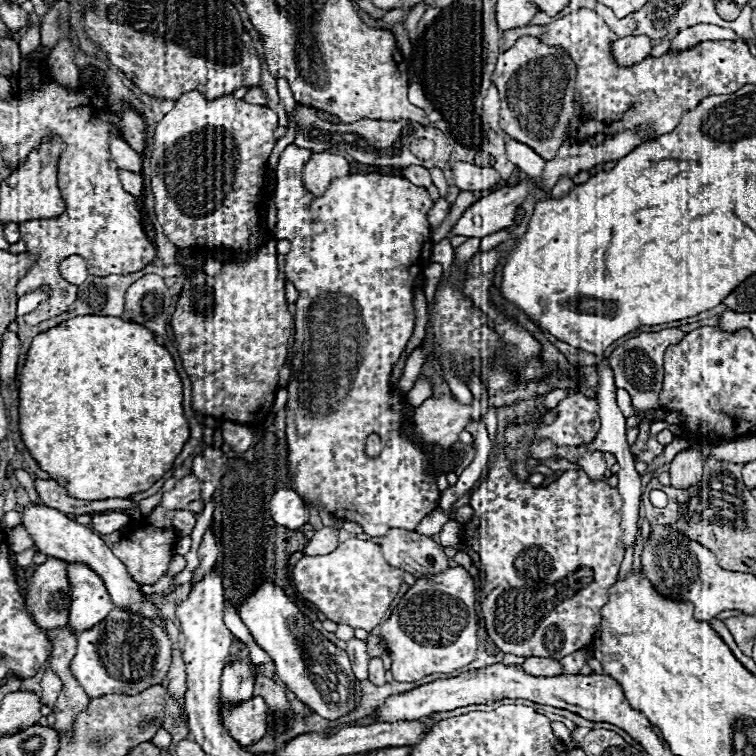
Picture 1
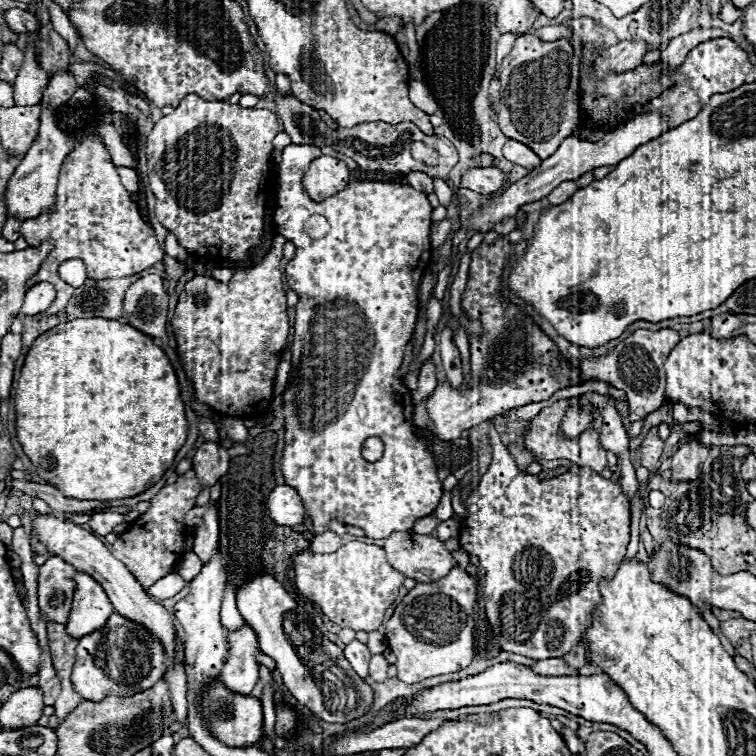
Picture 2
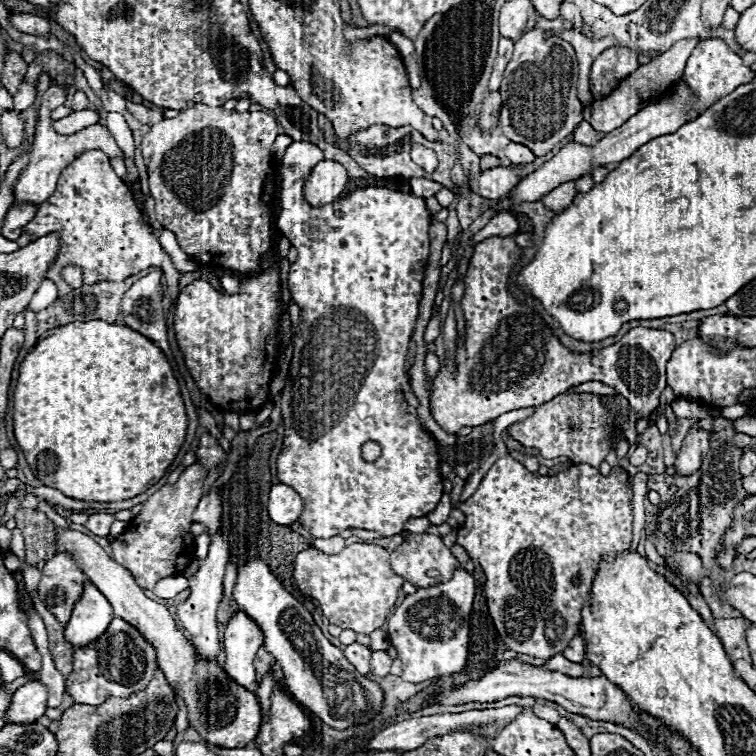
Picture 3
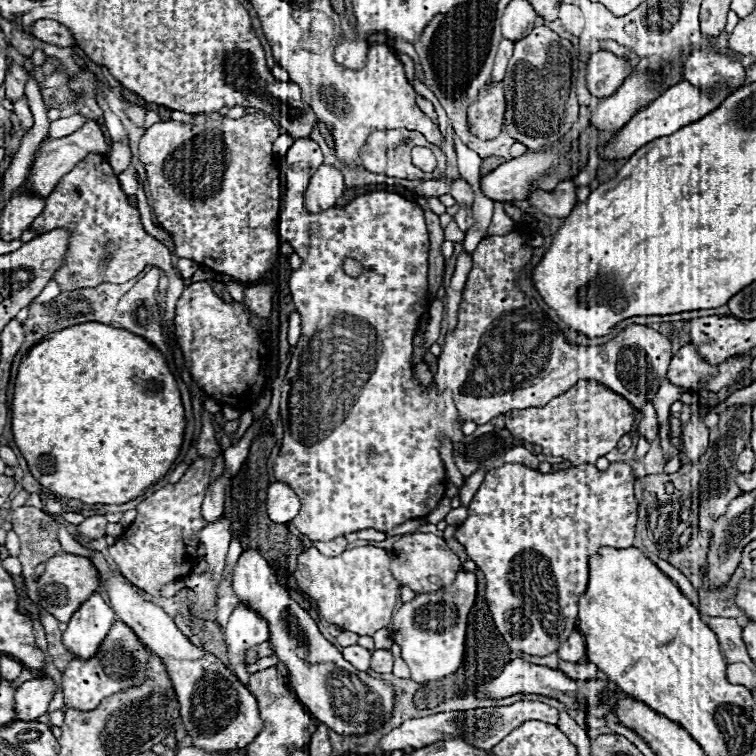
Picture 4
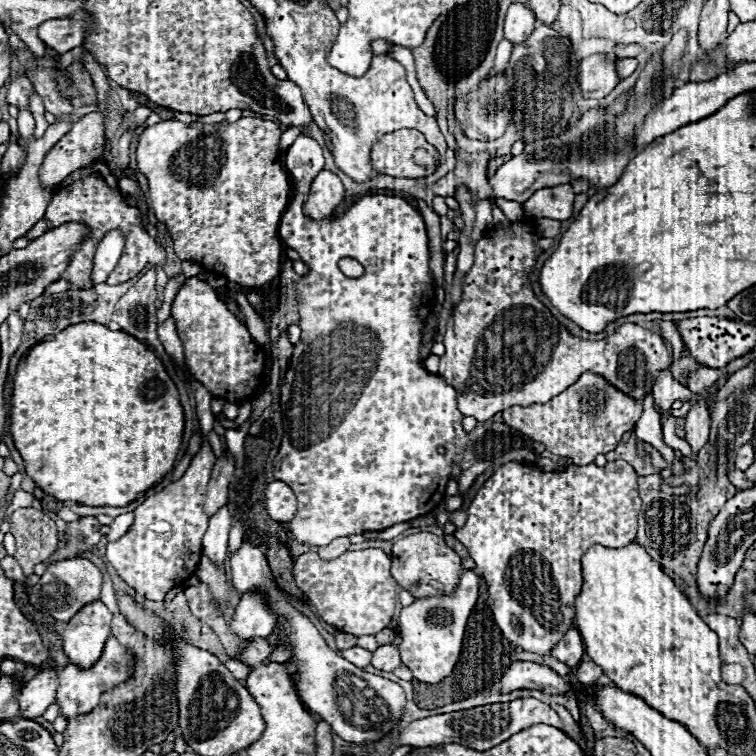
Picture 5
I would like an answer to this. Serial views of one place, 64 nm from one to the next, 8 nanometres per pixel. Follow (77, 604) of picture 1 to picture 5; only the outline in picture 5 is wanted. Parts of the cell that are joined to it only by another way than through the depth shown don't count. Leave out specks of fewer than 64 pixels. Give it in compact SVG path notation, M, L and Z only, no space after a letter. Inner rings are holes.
M102 600L90 602L68 622L62 640L70 662L80 668L90 668L102 654L104 642L110 636L112 612Z

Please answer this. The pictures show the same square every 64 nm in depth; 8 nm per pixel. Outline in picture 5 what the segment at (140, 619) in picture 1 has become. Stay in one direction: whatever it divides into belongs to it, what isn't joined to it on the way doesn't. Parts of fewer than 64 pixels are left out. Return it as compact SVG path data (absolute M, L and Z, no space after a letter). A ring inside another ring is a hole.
M110 636L106 640L104 652L98 658L98 662L94 666L90 666L88 670L78 668L76 664L68 664L64 670L60 670L58 680L58 704L60 704L60 714L64 718L70 718L74 714L88 714L94 706L98 706L100 696L112 688L116 688L118 684L124 684L130 676L132 676L132 666L134 666L134 654L116 640L116 636Z

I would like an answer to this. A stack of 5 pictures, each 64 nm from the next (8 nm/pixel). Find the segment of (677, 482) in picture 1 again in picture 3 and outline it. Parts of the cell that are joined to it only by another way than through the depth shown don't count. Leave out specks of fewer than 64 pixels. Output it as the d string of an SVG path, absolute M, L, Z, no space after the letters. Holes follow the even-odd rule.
M690 428L688 436L682 442L680 452L676 454L674 466L676 474L690 476L700 470L702 456L708 452L708 432L702 428Z

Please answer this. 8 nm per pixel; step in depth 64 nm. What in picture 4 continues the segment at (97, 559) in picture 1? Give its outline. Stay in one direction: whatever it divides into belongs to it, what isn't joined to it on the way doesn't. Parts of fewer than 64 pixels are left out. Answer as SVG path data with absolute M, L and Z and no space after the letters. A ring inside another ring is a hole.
M114 570L106 584L100 578L100 590L104 588L110 596L116 618L126 622L152 650L152 654L164 662L164 668L168 670L170 682L176 690L176 698L180 702L182 722L186 726L186 732L194 738L194 746L206 752L244 750L262 730L258 704L248 688L216 656L194 646L160 606L144 600L138 594L138 588L132 586L124 574L120 574L120 570Z

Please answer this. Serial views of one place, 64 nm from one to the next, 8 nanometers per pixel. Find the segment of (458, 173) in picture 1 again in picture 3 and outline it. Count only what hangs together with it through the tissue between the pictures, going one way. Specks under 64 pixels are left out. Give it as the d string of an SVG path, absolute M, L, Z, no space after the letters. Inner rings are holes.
M498 166L498 168L490 168L484 170L476 176L478 182L478 194L484 198L492 198L492 200L502 200L506 198L516 184L520 182L518 178L520 170L518 166Z

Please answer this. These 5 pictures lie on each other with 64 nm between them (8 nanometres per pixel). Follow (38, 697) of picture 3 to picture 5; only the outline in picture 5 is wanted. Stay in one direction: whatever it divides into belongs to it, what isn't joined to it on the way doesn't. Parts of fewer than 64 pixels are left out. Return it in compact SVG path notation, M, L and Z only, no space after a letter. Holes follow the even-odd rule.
M42 670L32 680L28 680L20 694L20 716L22 718L36 718L46 712L46 708L56 702L56 690L58 690L58 678L54 670Z

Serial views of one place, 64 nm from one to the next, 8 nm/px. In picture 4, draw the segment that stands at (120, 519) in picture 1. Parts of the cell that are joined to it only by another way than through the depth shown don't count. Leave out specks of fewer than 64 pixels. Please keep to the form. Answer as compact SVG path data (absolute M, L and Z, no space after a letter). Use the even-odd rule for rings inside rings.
M90 516L78 526L78 536L88 542L92 538L102 538L102 536L106 536L106 526L108 526L106 516Z

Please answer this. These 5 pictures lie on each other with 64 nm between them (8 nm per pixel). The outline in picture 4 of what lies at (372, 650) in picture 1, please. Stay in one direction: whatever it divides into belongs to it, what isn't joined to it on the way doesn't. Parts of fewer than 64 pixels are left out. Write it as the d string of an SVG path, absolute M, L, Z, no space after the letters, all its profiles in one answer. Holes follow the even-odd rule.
M382 628L382 630L378 630L378 632L376 632L372 638L374 640L374 646L376 650L390 649L392 648L392 644L394 644L394 640L392 640L392 632L390 632L388 628Z

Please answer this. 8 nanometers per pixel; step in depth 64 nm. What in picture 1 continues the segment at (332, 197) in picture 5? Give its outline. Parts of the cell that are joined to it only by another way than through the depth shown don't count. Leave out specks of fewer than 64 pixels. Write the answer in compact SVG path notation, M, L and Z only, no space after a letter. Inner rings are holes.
M312 152L308 162L304 164L302 182L312 194L322 196L334 178L346 176L348 172L350 164L344 156L330 152Z

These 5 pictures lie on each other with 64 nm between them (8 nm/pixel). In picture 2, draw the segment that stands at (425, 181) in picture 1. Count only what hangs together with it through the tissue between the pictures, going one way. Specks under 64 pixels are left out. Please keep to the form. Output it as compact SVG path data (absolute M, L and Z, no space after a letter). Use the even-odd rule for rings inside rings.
M408 172L408 174L406 174L406 180L408 180L410 186L414 186L414 188L420 190L420 192L430 194L430 192L434 190L432 178L430 178L428 174L424 174L424 172Z

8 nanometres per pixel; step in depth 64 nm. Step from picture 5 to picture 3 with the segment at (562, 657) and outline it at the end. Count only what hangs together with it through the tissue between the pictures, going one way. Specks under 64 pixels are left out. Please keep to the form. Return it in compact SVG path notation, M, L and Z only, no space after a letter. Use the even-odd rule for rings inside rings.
M576 636L574 640L570 640L568 648L562 652L570 662L576 662L576 664L582 664L584 658L586 658L586 646L584 646L584 640L582 636Z

